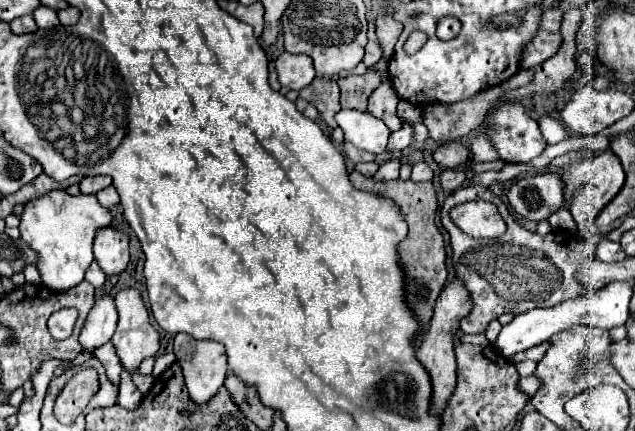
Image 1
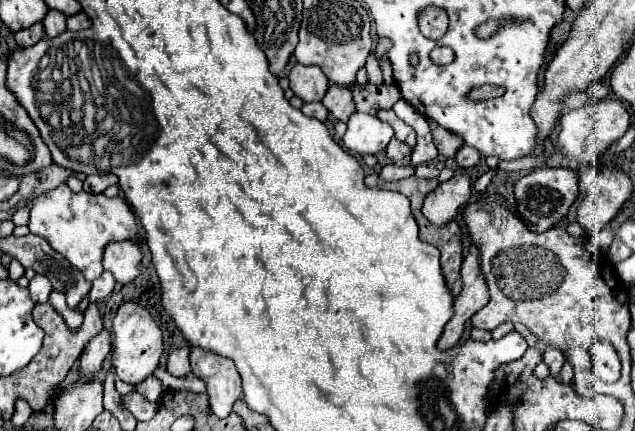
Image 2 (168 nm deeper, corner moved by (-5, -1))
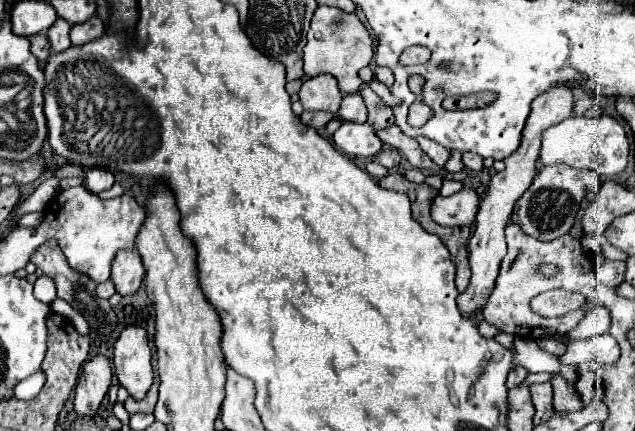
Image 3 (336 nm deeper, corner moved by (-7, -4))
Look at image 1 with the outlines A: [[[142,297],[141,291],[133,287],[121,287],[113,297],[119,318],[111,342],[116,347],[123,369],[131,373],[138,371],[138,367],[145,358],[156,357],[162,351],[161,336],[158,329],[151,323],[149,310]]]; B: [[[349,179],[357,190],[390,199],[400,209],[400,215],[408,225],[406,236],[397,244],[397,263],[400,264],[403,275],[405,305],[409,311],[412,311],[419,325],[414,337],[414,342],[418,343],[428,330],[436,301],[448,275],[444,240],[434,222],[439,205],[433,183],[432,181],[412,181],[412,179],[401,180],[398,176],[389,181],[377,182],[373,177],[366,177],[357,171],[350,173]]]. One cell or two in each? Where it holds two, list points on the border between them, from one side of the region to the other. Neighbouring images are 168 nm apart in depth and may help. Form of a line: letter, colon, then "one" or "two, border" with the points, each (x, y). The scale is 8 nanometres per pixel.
A: one
B: one

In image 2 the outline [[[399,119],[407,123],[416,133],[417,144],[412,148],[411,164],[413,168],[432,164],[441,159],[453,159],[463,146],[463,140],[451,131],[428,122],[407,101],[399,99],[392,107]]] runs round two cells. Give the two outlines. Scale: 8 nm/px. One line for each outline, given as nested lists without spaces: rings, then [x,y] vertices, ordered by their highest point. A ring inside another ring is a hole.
[[[402,98],[393,105],[392,110],[399,119],[407,123],[416,133],[417,144],[412,148],[410,166],[416,168],[439,161],[440,154],[434,143],[428,120]]]
[[[429,122],[434,143],[438,149],[441,159],[453,159],[463,146],[463,140],[451,131],[438,127],[434,122]]]

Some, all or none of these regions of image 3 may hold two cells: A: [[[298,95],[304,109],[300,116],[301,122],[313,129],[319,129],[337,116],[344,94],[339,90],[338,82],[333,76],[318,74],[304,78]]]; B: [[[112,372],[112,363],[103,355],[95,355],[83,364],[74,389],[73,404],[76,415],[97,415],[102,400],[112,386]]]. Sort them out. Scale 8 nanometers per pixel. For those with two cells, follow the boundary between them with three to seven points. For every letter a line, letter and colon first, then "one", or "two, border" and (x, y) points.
A: two, border (304, 111), (324, 110), (334, 116)
B: one

